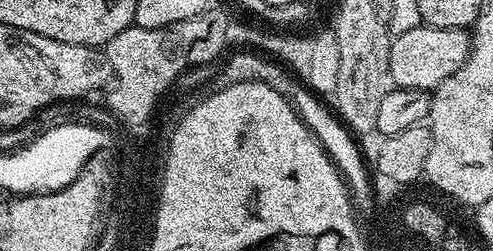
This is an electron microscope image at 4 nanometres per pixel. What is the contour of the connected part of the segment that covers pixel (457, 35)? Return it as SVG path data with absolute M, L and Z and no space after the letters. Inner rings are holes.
M420 27L416 30L397 33L390 41L388 70L391 72L391 85L395 88L416 88L433 90L439 88L464 62L470 53L472 36L467 29L440 30Z

